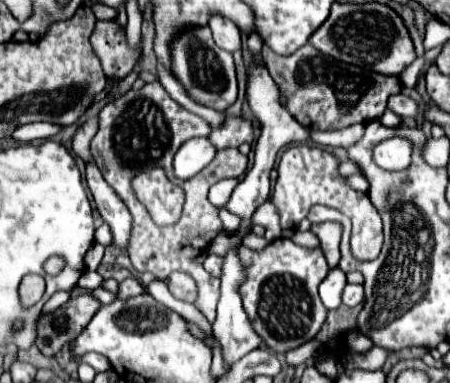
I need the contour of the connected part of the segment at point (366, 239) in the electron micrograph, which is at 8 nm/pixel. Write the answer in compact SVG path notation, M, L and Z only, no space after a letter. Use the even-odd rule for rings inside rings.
M296 145L284 151L277 168L278 178L276 187L272 191L270 201L274 203L278 215L280 215L280 227L282 229L296 229L298 223L308 215L308 209L312 205L328 205L338 211L342 211L352 221L352 253L356 259L376 259L382 249L382 219L372 207L372 201L366 193L360 193L352 189L346 183L346 175L340 175L338 171L340 161L326 149L320 147L308 147L308 145Z

